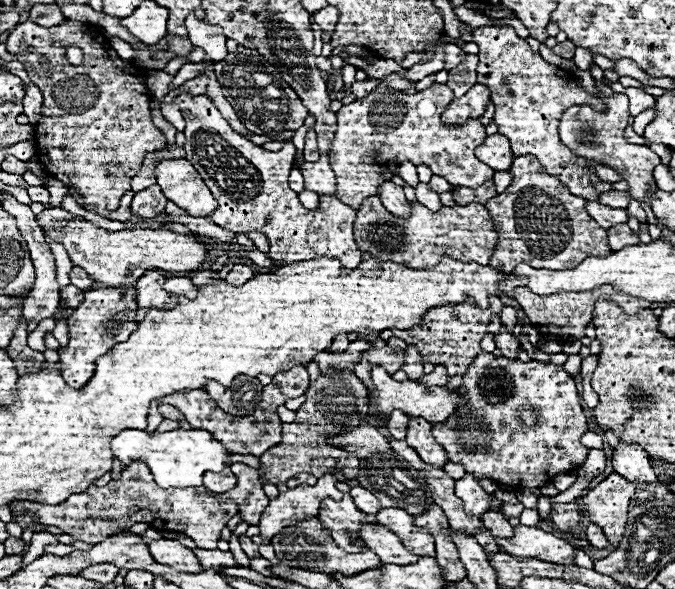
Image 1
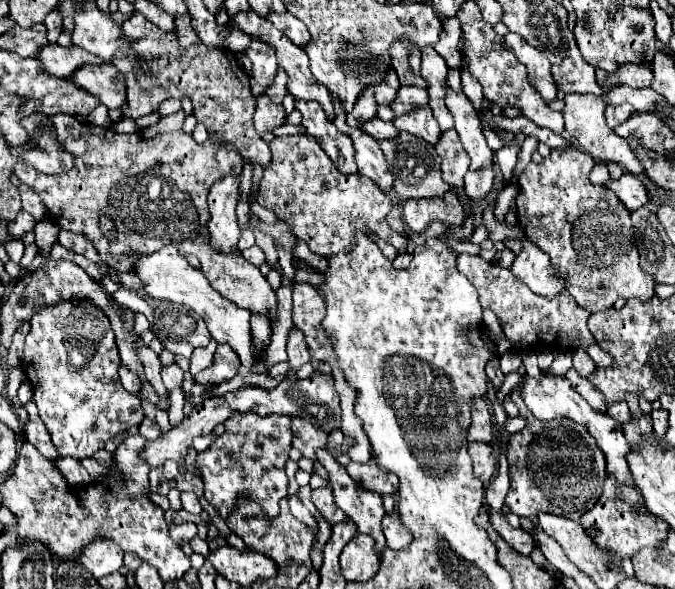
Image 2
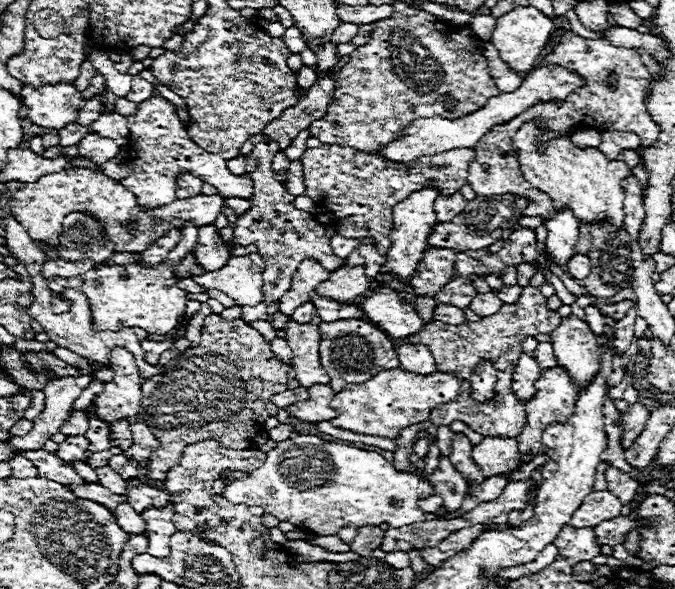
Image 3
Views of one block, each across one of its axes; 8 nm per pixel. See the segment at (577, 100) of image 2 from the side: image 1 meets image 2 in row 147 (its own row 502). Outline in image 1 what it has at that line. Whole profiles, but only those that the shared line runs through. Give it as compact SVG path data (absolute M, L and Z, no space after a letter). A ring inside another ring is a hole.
M612 472L606 480L596 484L592 490L588 490L586 496L580 498L584 518L590 524L598 524L606 532L610 544L618 544L618 540L622 540L626 508L632 494L634 486Z

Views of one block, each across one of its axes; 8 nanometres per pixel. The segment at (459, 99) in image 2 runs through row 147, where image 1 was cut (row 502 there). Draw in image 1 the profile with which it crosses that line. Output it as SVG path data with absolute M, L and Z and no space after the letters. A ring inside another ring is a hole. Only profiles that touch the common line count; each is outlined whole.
M466 474L464 478L456 480L456 496L464 502L464 512L468 516L480 518L484 512L490 510L490 494L476 482L474 474Z

